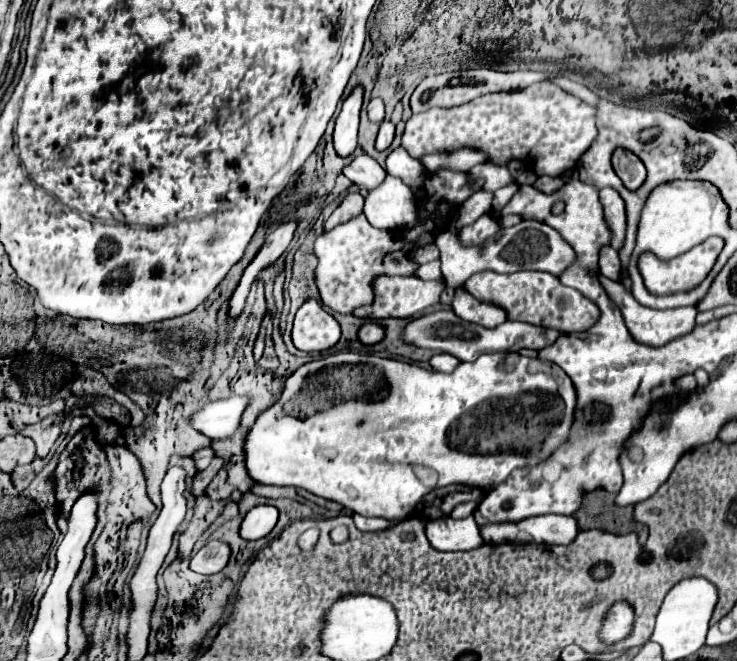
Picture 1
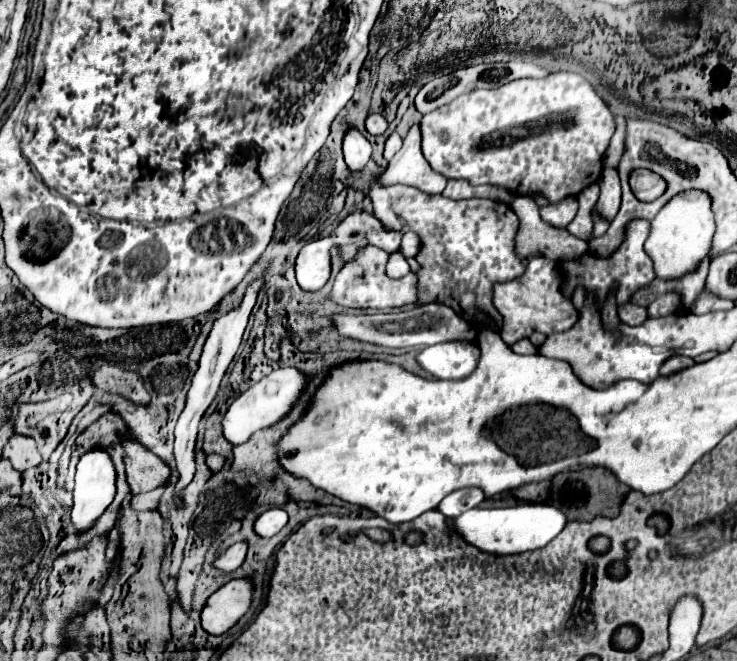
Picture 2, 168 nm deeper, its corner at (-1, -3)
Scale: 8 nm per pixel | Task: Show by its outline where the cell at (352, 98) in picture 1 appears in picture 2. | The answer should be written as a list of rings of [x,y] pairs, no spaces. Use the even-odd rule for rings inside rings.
[[[350,128],[348,134],[344,136],[342,150],[344,150],[344,160],[352,172],[362,170],[372,156],[370,142],[356,128]]]

